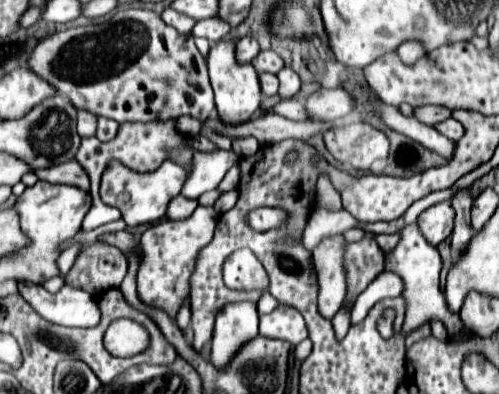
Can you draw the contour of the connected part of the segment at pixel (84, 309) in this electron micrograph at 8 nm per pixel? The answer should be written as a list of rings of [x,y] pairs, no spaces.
[[[19,283],[19,293],[49,323],[65,327],[93,327],[101,321],[97,297],[83,289],[63,285],[59,293],[51,295],[41,285]]]

